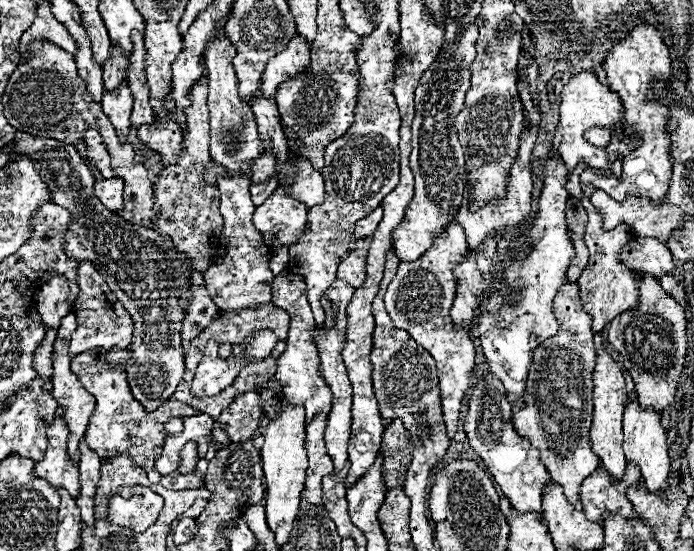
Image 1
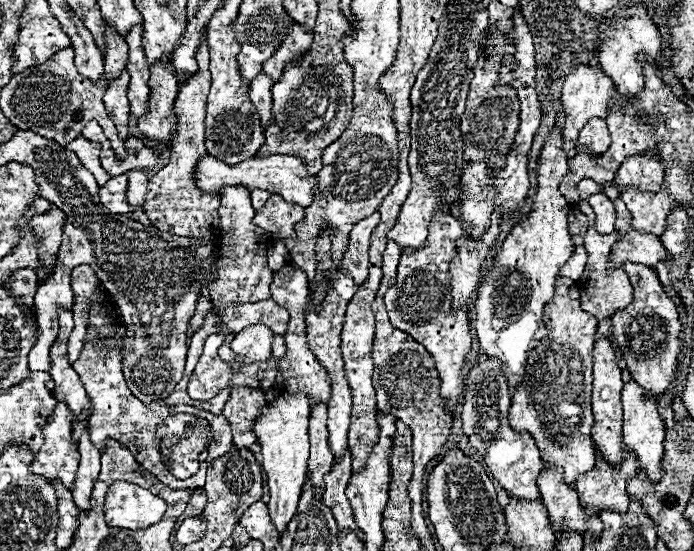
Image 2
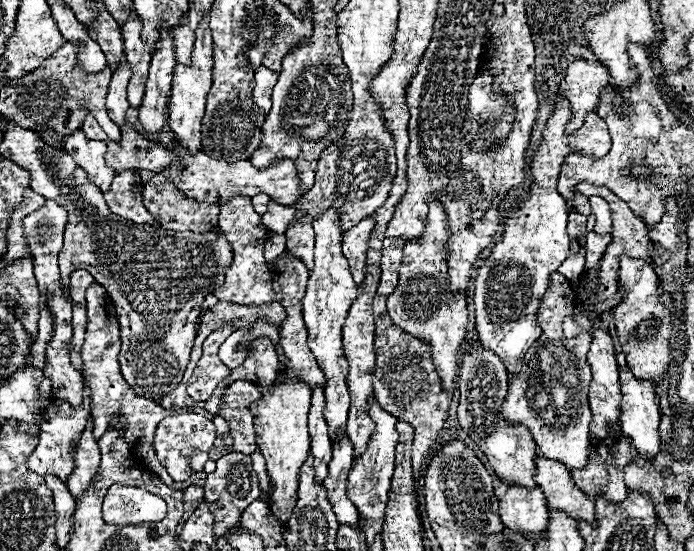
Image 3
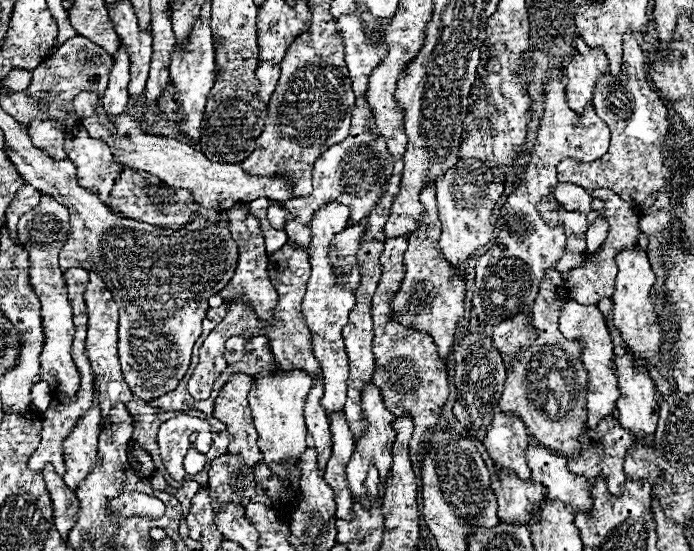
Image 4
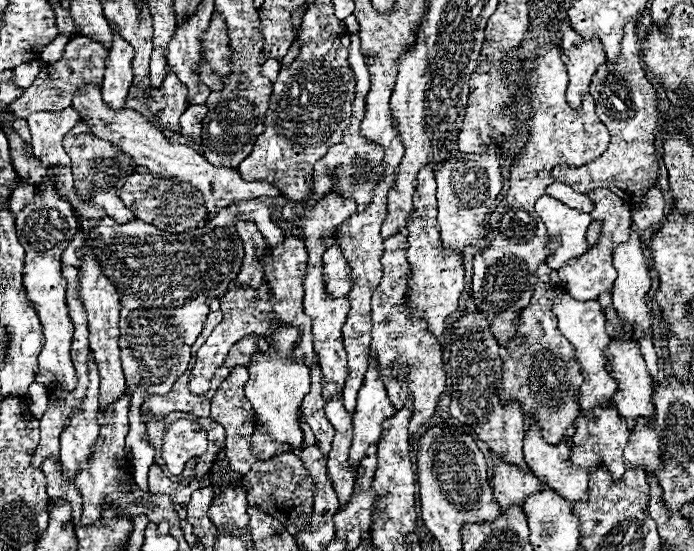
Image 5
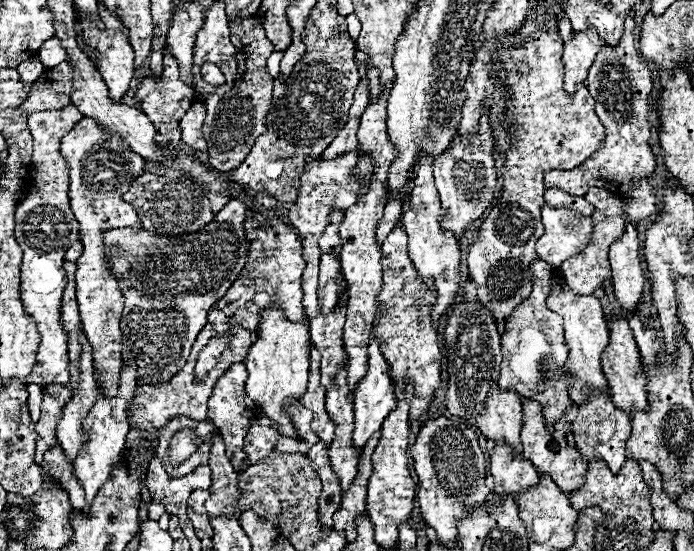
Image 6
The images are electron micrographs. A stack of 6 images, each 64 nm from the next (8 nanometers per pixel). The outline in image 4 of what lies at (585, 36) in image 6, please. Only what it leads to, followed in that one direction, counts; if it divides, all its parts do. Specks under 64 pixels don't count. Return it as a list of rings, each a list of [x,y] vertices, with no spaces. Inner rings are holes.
[[[590,48],[590,54],[574,54],[566,66],[566,98],[568,106],[582,114],[592,102],[594,86],[600,76],[608,72],[608,60],[598,48]]]

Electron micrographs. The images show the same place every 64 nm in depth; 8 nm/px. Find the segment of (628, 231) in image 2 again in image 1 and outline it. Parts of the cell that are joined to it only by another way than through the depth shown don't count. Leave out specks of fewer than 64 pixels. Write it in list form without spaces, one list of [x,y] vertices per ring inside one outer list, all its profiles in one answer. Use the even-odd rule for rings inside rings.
[[[638,238],[632,240],[632,244],[624,250],[624,256],[620,256],[624,264],[638,272],[648,272],[656,280],[662,276],[676,274],[678,266],[672,258],[672,252],[666,248],[666,244],[652,240],[652,238]]]

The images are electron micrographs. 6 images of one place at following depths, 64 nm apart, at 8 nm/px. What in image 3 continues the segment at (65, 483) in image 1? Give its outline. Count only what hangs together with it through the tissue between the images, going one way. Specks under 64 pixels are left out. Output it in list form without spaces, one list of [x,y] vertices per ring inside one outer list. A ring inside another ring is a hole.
[[[90,390],[84,392],[84,404],[80,408],[72,408],[70,404],[62,404],[60,400],[54,400],[50,410],[44,412],[44,424],[40,426],[40,444],[36,446],[34,454],[28,460],[28,468],[32,472],[38,472],[40,476],[54,474],[62,482],[66,482],[74,470],[74,452],[76,452],[76,440],[80,432],[86,426],[86,418],[90,416]]]

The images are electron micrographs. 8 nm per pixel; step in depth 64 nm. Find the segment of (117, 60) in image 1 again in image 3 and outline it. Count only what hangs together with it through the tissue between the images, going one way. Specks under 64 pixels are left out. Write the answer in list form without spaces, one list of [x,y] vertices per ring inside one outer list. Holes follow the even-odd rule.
[[[96,2],[96,6],[98,6],[98,16],[92,24],[92,30],[88,32],[90,32],[90,38],[94,38],[102,46],[108,60],[108,68],[116,70],[124,56],[124,40],[120,34],[120,26],[112,20],[112,16],[108,16],[108,12],[102,10],[100,2]]]

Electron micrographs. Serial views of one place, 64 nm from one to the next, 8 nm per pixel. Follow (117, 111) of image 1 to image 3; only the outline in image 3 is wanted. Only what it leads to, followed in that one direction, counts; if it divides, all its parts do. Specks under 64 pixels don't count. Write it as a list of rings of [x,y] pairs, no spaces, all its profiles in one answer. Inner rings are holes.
[[[122,60],[120,68],[116,68],[112,80],[110,80],[110,88],[106,94],[106,110],[108,116],[122,128],[126,124],[126,110],[130,108],[128,100],[126,100],[126,86],[130,80],[130,68],[128,62]]]

